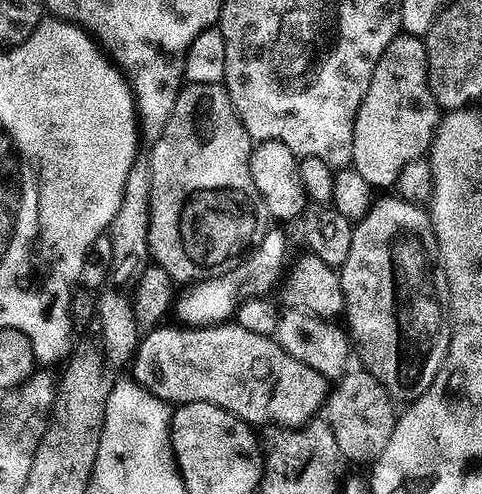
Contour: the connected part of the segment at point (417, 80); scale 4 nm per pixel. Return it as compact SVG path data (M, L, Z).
M400 32L391 41L389 48L381 52L377 60L377 68L373 68L373 80L369 80L369 92L365 92L361 100L361 108L353 124L351 166L357 172L361 172L361 177L373 188L394 187L397 176L401 176L401 168L405 168L409 160L417 160L430 151L440 117L440 108L435 103L435 97L427 83L426 41L422 37Z

